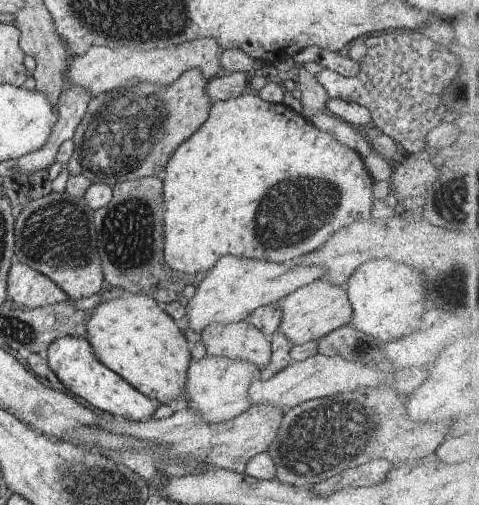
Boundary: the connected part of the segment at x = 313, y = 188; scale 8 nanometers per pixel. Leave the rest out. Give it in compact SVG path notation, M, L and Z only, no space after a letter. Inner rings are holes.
M247 92L239 97L225 101L215 102L210 109L207 121L193 134L190 135L171 155L169 163L165 166L163 179L163 197L165 197L165 261L175 271L183 271L189 275L195 273L204 276L206 272L225 255L235 257L249 257L261 261L277 261L283 263L287 259L295 259L327 243L327 239L339 231L341 227L349 227L355 221L369 221L372 219L371 211L375 196L373 193L373 177L363 164L363 158L353 149L345 146L331 135L331 133L318 129L302 114L298 114L286 104L273 104L265 100L262 93Z

